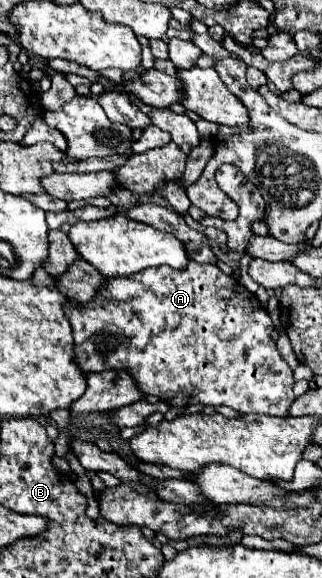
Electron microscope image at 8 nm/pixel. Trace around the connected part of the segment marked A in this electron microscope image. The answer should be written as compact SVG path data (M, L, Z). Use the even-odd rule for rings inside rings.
M189 262L185 270L171 270L171 266L157 266L151 270L141 270L139 274L133 274L131 278L107 278L107 286L103 286L103 294L91 302L91 306L79 306L79 302L67 302L67 320L71 322L73 330L73 342L75 342L75 360L79 362L79 370L83 372L105 372L105 370L125 370L137 384L137 388L143 394L157 396L159 400L167 402L169 406L195 406L195 404L211 404L219 406L225 404L241 414L269 414L269 416L287 416L289 406L295 400L293 394L293 372L287 366L287 362L279 356L275 342L271 340L273 322L267 314L267 310L261 306L259 298L251 294L247 288L239 284L237 278L221 272L215 264L199 264Z

